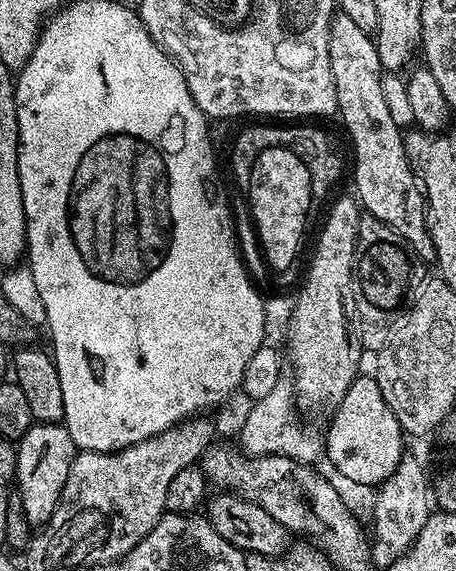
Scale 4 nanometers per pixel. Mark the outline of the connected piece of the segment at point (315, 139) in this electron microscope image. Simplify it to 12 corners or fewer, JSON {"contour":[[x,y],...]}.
{"contour":[[314,123],[250,125],[238,133],[229,168],[246,173],[260,151],[292,151],[322,201],[342,177],[330,137]]}

